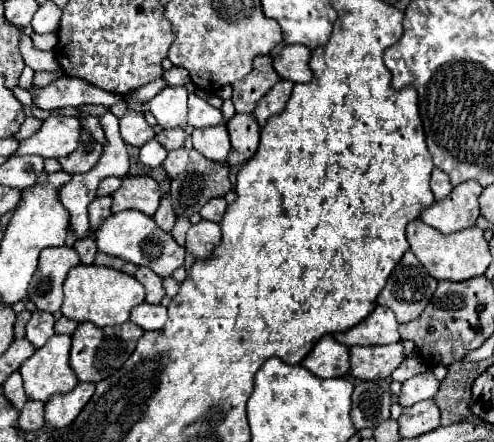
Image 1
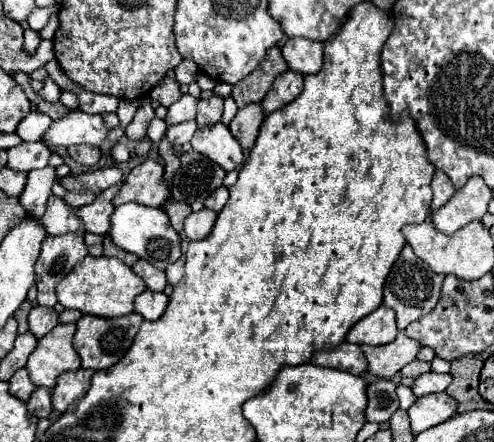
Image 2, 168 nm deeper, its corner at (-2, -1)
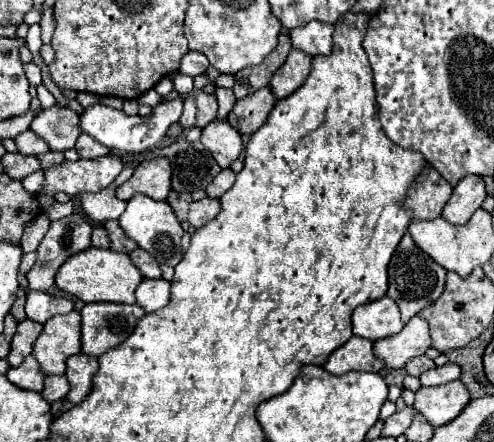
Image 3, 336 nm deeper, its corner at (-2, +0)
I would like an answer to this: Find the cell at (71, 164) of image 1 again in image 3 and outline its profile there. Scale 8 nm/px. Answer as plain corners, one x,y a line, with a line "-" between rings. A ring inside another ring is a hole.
80,134
78,142
76,142
76,150
78,150
80,158
100,158
100,156
110,154
110,150
104,144
100,144
98,140
94,140
92,136
86,136
86,134

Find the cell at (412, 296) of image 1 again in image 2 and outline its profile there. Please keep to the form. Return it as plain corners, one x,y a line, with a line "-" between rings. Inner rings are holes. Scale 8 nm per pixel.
406,245
400,253
400,257
396,259
386,285
384,285
384,305
396,311
396,321
398,321
398,329
406,329
408,323
424,317
428,311
432,311
440,299
440,287
442,287
444,275
434,273
424,261
420,261
412,247

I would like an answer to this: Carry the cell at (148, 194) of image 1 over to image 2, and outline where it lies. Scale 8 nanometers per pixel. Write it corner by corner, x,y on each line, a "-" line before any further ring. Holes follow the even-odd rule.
150,159
134,167
120,187
120,193
114,197
114,207
130,201
146,207
160,207
168,197
168,185
162,175
164,167

